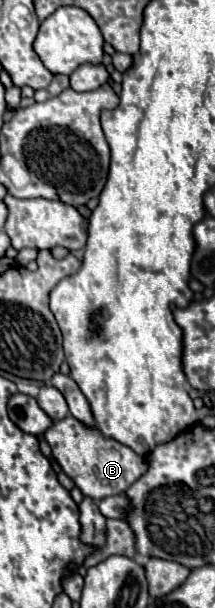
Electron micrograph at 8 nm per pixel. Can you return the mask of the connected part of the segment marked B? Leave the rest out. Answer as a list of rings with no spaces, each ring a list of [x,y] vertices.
[[[70,414],[64,420],[54,422],[44,432],[44,438],[50,444],[52,454],[62,466],[62,470],[74,480],[74,484],[82,490],[82,494],[92,500],[102,500],[106,496],[122,494],[148,468],[146,460],[134,454],[134,450],[122,446],[120,442],[114,442],[114,438],[106,438],[96,426],[92,428],[82,426],[82,422],[78,422]]]

